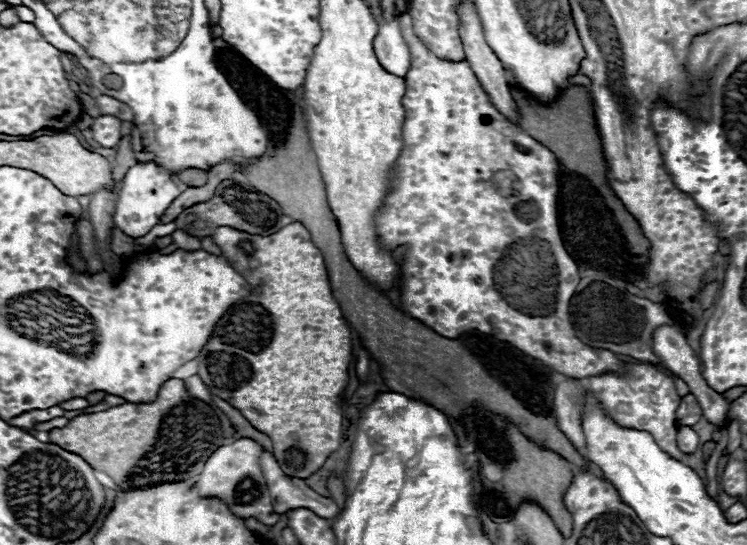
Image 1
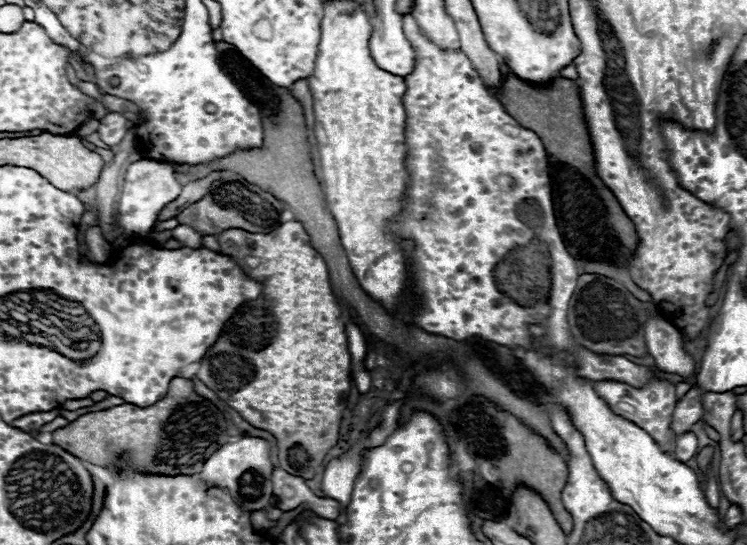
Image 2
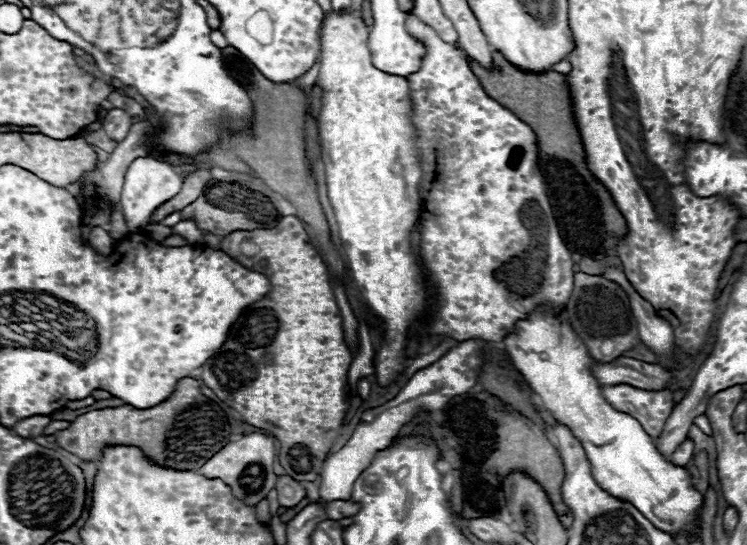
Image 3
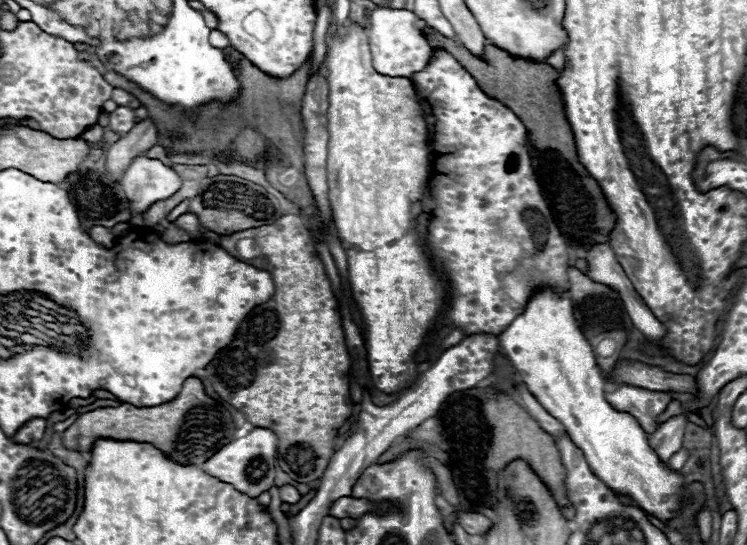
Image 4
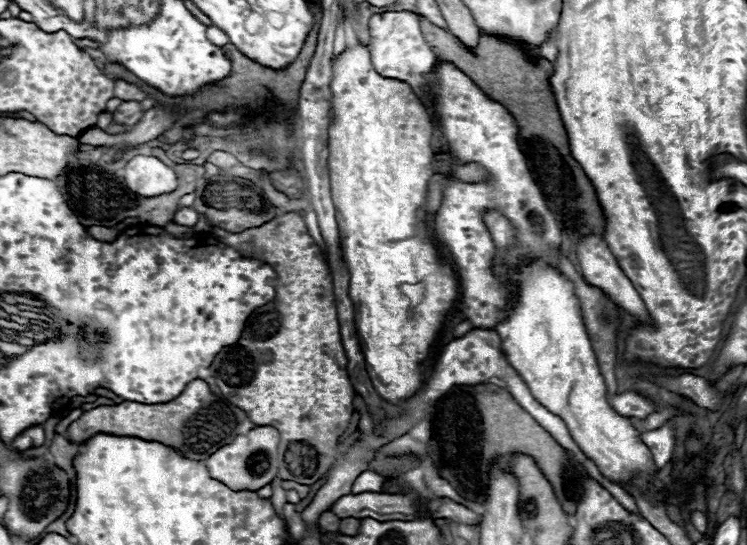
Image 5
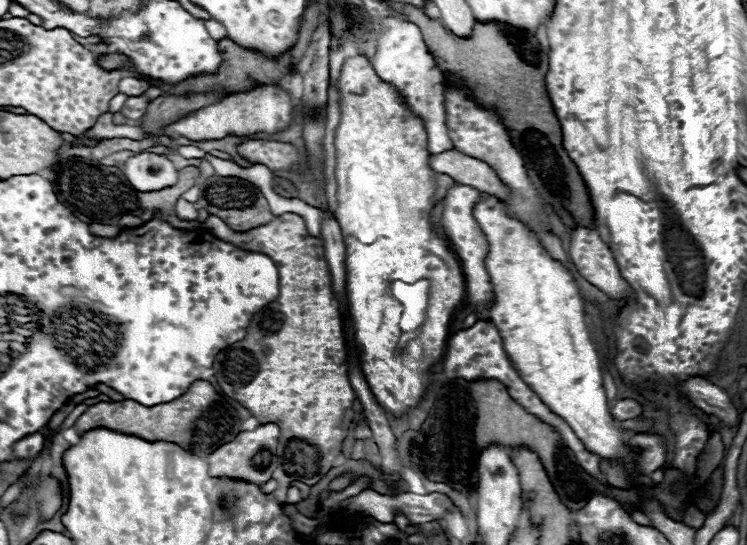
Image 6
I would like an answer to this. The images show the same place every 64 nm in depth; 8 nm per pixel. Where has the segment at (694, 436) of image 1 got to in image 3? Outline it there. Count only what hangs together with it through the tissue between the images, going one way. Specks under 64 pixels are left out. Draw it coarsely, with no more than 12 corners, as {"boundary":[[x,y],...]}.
{"boundary":[[687,439],[670,456],[670,461],[684,467],[692,458],[694,444]]}

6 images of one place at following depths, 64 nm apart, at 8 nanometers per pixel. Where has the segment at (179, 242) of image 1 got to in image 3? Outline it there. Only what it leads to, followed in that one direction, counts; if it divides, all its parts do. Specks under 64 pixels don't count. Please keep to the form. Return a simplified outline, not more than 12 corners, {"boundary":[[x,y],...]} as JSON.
{"boundary":[[192,220],[178,222],[174,234],[186,238],[188,244],[198,244],[204,238]]}

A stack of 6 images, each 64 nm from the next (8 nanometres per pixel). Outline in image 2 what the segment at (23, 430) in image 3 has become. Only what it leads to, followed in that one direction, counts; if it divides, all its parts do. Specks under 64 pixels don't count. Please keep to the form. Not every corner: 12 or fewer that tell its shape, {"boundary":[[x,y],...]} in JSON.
{"boundary":[[60,410],[32,412],[12,420],[14,428],[38,432],[42,424],[52,422]]}

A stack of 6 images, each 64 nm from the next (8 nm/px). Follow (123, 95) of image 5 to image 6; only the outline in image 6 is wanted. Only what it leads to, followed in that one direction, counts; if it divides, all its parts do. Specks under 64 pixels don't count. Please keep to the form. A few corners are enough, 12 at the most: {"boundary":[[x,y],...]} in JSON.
{"boundary":[[122,78],[118,92],[140,96],[150,88],[150,82],[138,78]]}

